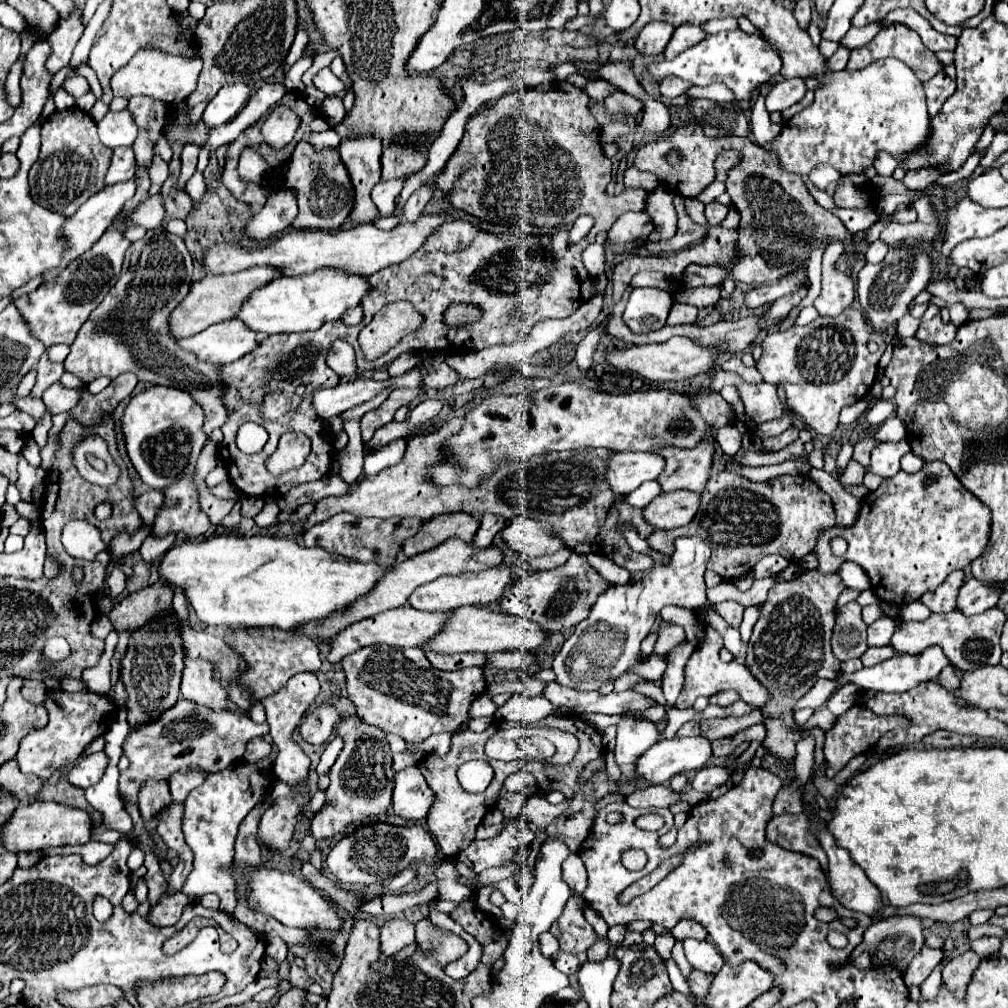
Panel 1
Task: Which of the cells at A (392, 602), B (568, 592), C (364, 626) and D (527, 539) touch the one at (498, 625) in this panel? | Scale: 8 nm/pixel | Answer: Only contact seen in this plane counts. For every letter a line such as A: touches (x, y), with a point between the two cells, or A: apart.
A: apart
B: touches (524, 618)
C: touches (438, 631)
D: apart

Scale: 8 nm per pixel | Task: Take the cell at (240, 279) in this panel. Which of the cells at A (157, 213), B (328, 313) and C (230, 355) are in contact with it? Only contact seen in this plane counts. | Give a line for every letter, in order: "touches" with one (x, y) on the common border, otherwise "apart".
A: apart
B: touches (251, 293)
C: touches (206, 328)

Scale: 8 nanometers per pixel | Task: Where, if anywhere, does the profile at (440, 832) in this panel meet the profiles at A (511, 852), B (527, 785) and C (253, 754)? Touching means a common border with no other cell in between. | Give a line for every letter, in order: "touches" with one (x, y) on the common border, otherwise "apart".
A: touches (464, 849)
B: touches (508, 775)
C: apart

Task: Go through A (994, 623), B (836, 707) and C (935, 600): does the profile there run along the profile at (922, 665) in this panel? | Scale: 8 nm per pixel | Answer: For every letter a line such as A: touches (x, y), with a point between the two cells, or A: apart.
A: touches (924, 651)
B: touches (853, 684)
C: apart

